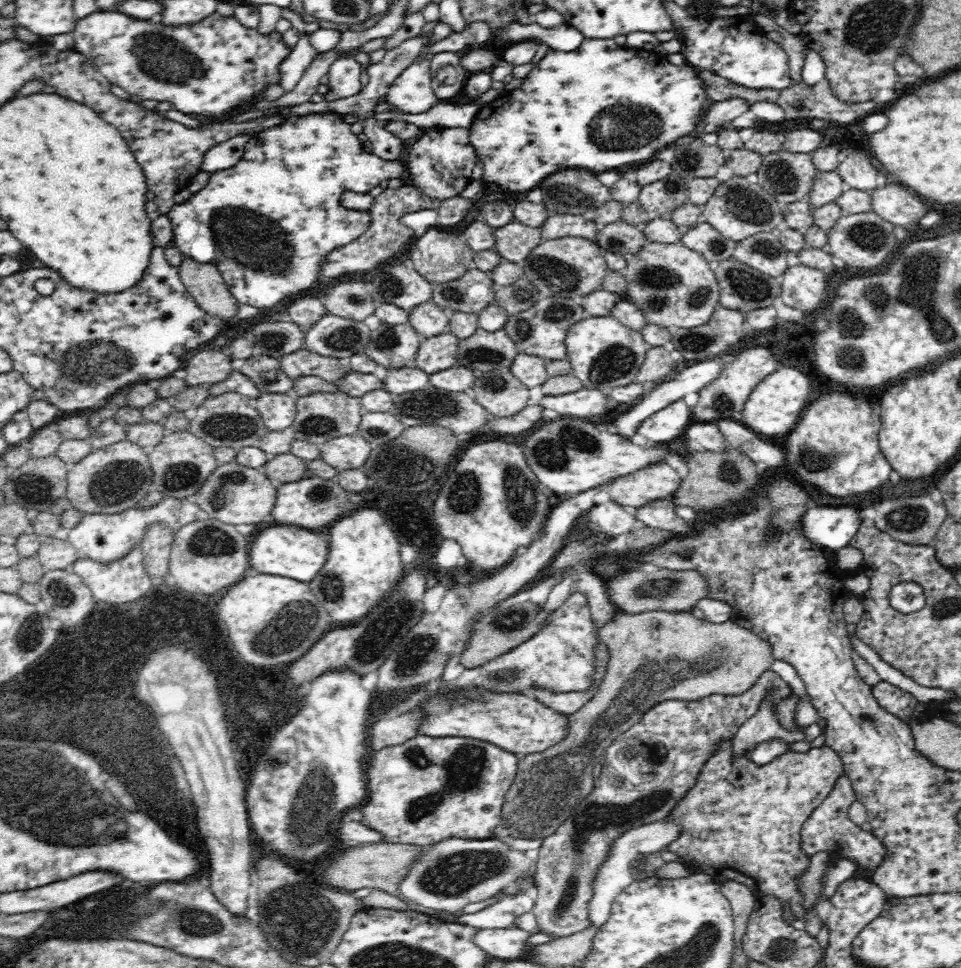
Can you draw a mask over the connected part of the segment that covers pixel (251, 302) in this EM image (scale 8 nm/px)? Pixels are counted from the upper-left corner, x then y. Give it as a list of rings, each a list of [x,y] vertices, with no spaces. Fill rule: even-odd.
[[[330,110],[323,114],[291,116],[280,124],[274,124],[274,126],[260,131],[245,144],[245,153],[234,166],[211,173],[204,188],[194,194],[192,193],[188,200],[175,203],[167,212],[166,215],[173,232],[171,246],[176,248],[185,258],[190,257],[195,261],[216,266],[225,280],[226,286],[228,286],[230,295],[239,304],[248,304],[248,306],[268,310],[271,306],[276,306],[278,302],[285,301],[286,298],[298,296],[297,292],[312,288],[312,286],[318,284],[318,277],[316,276],[318,276],[318,270],[320,270],[318,264],[320,264],[322,257],[328,255],[334,248],[346,245],[346,242],[358,238],[370,224],[370,216],[367,211],[348,210],[340,205],[342,193],[352,191],[366,194],[375,186],[379,186],[383,180],[402,179],[406,181],[408,175],[406,163],[401,160],[390,161],[376,156],[365,155],[362,144],[363,137],[352,133],[352,124],[344,121],[344,116]]]

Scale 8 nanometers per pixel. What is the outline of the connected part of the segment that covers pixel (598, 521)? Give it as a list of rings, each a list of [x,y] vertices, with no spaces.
[[[610,499],[588,510],[588,527],[592,533],[606,533],[611,538],[626,535],[634,529],[637,518],[632,508],[627,508]]]

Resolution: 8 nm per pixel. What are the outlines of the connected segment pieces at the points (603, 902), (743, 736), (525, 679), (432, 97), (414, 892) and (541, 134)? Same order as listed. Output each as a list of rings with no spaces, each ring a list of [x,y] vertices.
[[[662,819],[658,822],[646,823],[639,827],[632,827],[624,831],[614,842],[609,850],[609,857],[599,866],[594,885],[594,896],[589,902],[589,918],[593,925],[600,928],[606,925],[608,917],[612,910],[612,903],[615,898],[625,889],[629,884],[634,882],[632,878],[632,868],[630,862],[632,858],[636,858],[638,854],[648,854],[648,852],[656,852],[662,850],[666,844],[670,844],[672,840],[676,840],[680,836],[680,827],[672,821]]]
[[[768,688],[768,694],[762,698],[760,708],[754,716],[750,716],[742,726],[738,727],[737,734],[733,737],[733,749],[735,754],[747,755],[758,743],[771,740],[772,738],[784,739],[788,742],[801,742],[804,740],[804,733],[790,733],[782,729],[773,715],[773,696],[775,690]]]
[[[572,594],[562,607],[558,607],[536,634],[526,642],[515,646],[506,654],[498,655],[490,662],[478,668],[466,669],[460,677],[448,681],[437,679],[429,683],[429,692],[434,690],[452,690],[464,686],[483,686],[488,690],[527,693],[530,686],[549,688],[553,692],[574,692],[586,690],[594,676],[594,651],[599,631],[590,617],[587,597],[584,594]]]
[[[419,56],[387,90],[384,101],[395,111],[412,114],[420,118],[423,113],[441,101],[432,87],[430,63],[425,56]]]
[[[444,838],[424,846],[398,882],[397,894],[414,908],[431,913],[454,913],[466,904],[488,900],[500,890],[514,888],[518,878],[534,875],[534,860],[524,852],[508,849],[502,840]]]
[[[585,39],[582,45],[572,52],[548,49],[545,56],[532,67],[530,73],[522,80],[520,86],[509,93],[500,94],[493,102],[480,107],[476,119],[468,128],[470,143],[474,147],[476,160],[482,163],[482,182],[488,186],[508,186],[514,192],[532,190],[548,178],[551,174],[562,172],[566,168],[588,168],[588,171],[599,173],[612,168],[620,168],[626,164],[642,164],[655,158],[654,152],[658,148],[665,148],[686,134],[690,134],[696,128],[696,122],[700,122],[704,100],[708,100],[703,80],[697,75],[695,67],[690,64],[676,66],[656,50],[644,48],[621,47],[613,39]]]

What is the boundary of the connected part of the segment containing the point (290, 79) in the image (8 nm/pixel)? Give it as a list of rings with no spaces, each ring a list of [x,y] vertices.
[[[300,34],[298,44],[291,49],[290,54],[278,66],[278,71],[280,71],[278,84],[284,88],[286,93],[300,82],[304,71],[317,55],[317,51],[310,43],[309,34]]]

